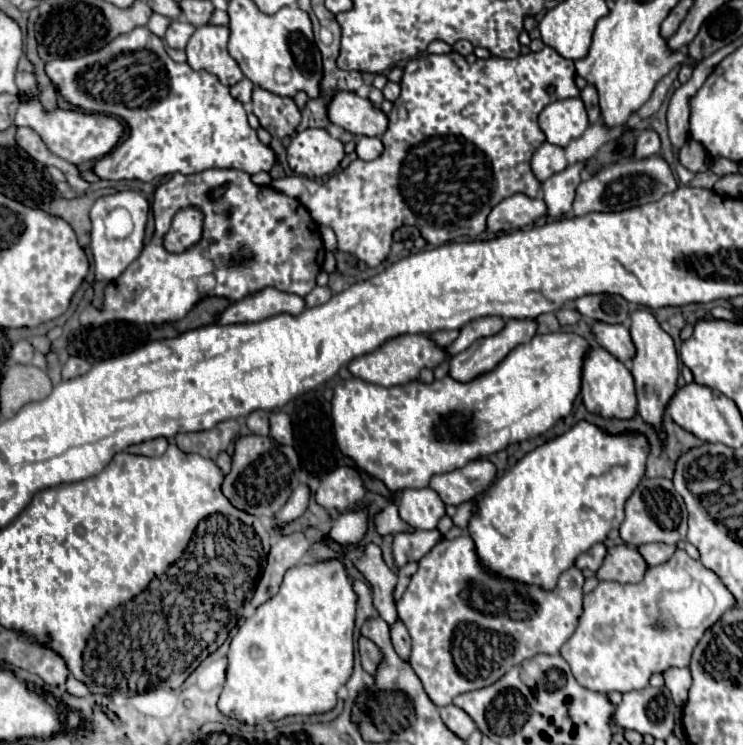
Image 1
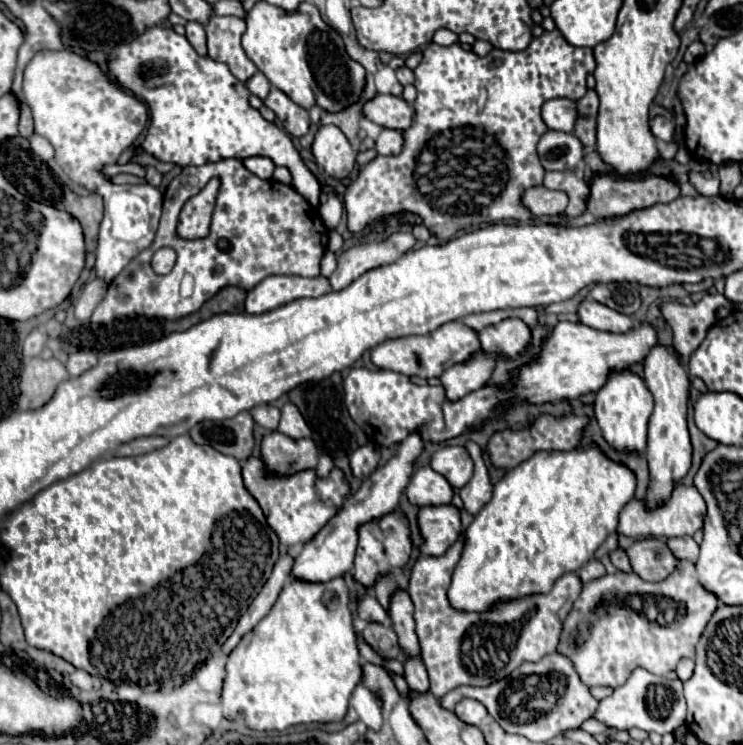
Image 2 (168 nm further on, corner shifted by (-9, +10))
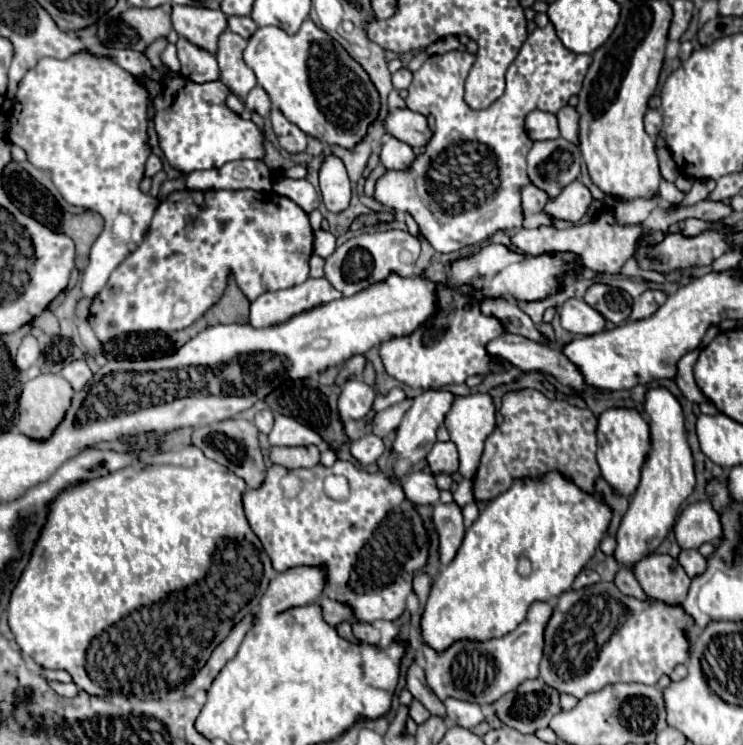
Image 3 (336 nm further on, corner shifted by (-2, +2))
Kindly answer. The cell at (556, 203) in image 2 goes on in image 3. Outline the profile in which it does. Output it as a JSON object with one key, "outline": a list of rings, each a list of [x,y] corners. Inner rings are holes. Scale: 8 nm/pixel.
{"outline":[[[576,179],[570,185],[566,185],[558,197],[552,197],[544,213],[552,219],[566,219],[566,221],[580,221],[592,201],[590,191]]]}

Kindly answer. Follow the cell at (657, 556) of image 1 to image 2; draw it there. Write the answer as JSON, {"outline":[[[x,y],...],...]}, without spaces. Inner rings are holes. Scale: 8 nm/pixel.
{"outline":[[[673,537],[673,539],[667,539],[667,545],[677,559],[695,563],[699,557],[699,545],[693,541],[693,537]]]}

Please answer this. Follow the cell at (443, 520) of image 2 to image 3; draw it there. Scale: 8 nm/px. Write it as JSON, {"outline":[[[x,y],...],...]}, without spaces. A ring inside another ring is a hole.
{"outline":[[[438,503],[432,511],[432,521],[434,529],[438,533],[438,553],[440,553],[440,565],[448,565],[464,537],[464,525],[462,525],[462,511],[456,507],[456,503],[444,505]]]}

